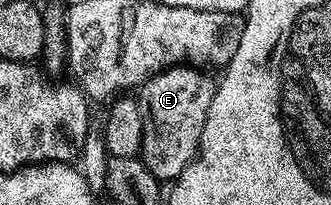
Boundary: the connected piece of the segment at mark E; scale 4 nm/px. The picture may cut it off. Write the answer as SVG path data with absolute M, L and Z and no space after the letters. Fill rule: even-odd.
M196 64L168 66L138 87L138 101L144 121L138 157L144 167L154 172L154 176L164 184L175 183L200 152L202 132L206 128L210 100L214 100L216 82L199 68Z

